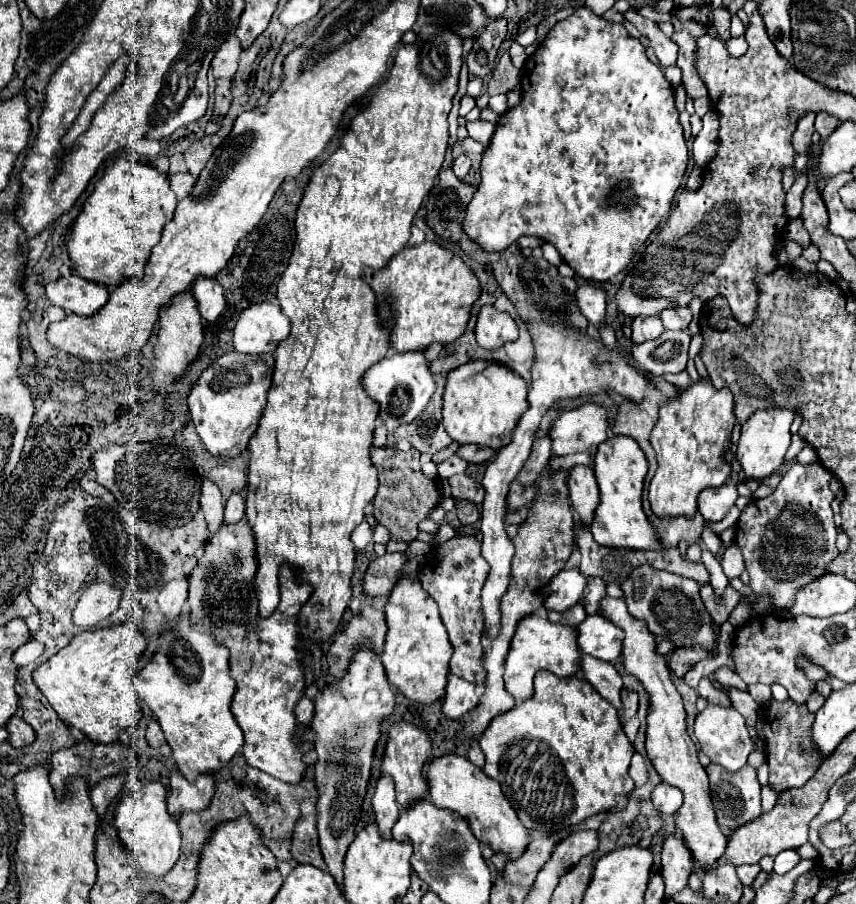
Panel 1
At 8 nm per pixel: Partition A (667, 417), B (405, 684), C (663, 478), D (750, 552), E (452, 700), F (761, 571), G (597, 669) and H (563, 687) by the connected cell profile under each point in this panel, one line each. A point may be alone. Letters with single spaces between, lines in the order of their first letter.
A C
B
D F
E
G
H

